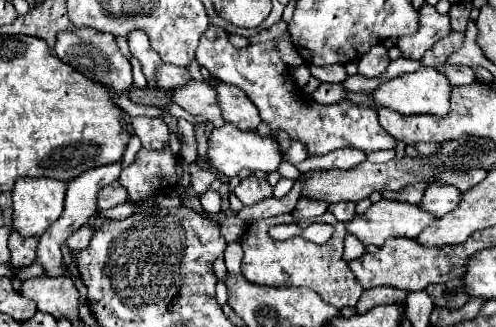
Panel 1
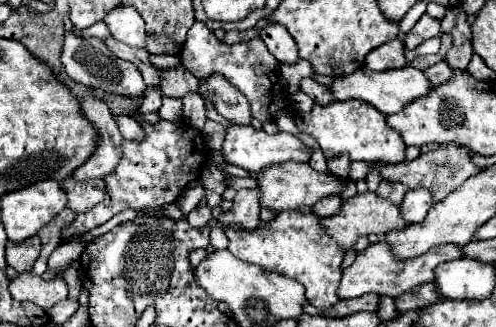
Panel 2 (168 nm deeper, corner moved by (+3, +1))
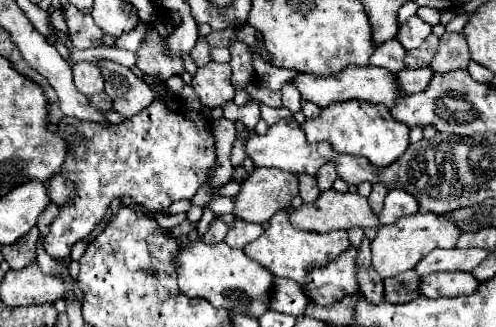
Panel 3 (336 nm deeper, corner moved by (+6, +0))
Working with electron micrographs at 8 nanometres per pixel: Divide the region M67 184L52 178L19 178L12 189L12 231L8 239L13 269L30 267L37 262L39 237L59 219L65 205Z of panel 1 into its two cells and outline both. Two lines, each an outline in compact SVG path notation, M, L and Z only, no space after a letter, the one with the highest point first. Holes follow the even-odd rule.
M19 178L12 189L12 230L22 237L40 237L59 219L65 205L67 184L52 178Z
M12 230L8 239L8 247L11 253L9 264L13 269L30 267L37 262L38 237L22 237Z

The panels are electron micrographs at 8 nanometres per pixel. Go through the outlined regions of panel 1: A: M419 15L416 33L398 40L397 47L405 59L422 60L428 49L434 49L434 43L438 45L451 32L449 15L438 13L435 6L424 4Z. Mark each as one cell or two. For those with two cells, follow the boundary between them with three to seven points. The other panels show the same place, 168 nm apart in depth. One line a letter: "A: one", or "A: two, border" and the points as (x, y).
A: one

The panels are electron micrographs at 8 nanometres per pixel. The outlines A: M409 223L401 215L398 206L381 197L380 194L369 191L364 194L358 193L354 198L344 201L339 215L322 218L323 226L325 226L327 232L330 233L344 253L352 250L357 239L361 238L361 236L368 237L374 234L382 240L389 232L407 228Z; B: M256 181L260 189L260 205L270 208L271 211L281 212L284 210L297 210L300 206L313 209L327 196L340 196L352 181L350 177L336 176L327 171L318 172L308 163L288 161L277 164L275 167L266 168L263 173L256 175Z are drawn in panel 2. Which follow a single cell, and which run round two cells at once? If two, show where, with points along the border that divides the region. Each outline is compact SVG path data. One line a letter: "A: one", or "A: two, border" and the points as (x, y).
A: one
B: one

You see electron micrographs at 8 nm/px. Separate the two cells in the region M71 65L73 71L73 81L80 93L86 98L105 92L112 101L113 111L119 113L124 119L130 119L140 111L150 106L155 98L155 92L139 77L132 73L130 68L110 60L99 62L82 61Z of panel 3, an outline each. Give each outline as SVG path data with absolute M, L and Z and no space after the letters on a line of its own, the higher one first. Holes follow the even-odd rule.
M110 60L99 61L105 79L105 93L112 101L113 111L130 119L150 106L155 92L130 68Z
M82 61L71 65L73 81L86 98L105 92L105 79L99 62Z

